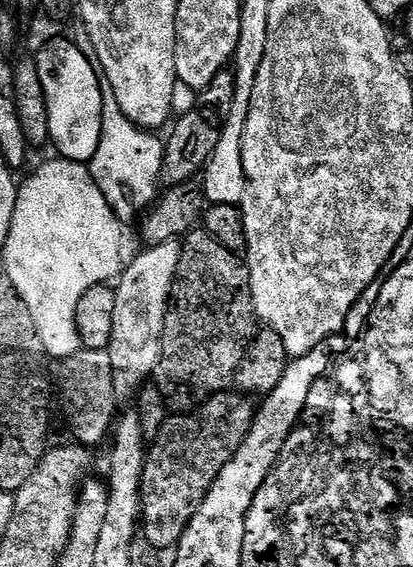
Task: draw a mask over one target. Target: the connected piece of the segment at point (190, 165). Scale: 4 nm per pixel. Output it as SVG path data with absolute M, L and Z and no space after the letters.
M225 68L219 74L212 77L209 86L204 87L199 95L200 107L194 108L188 114L179 115L175 119L176 127L172 130L172 135L166 138L164 147L164 163L160 173L161 183L168 188L180 188L192 177L199 175L212 158L212 153L216 151L216 145L221 134L222 115L228 110L232 102L232 94L235 92L236 74L231 69Z

